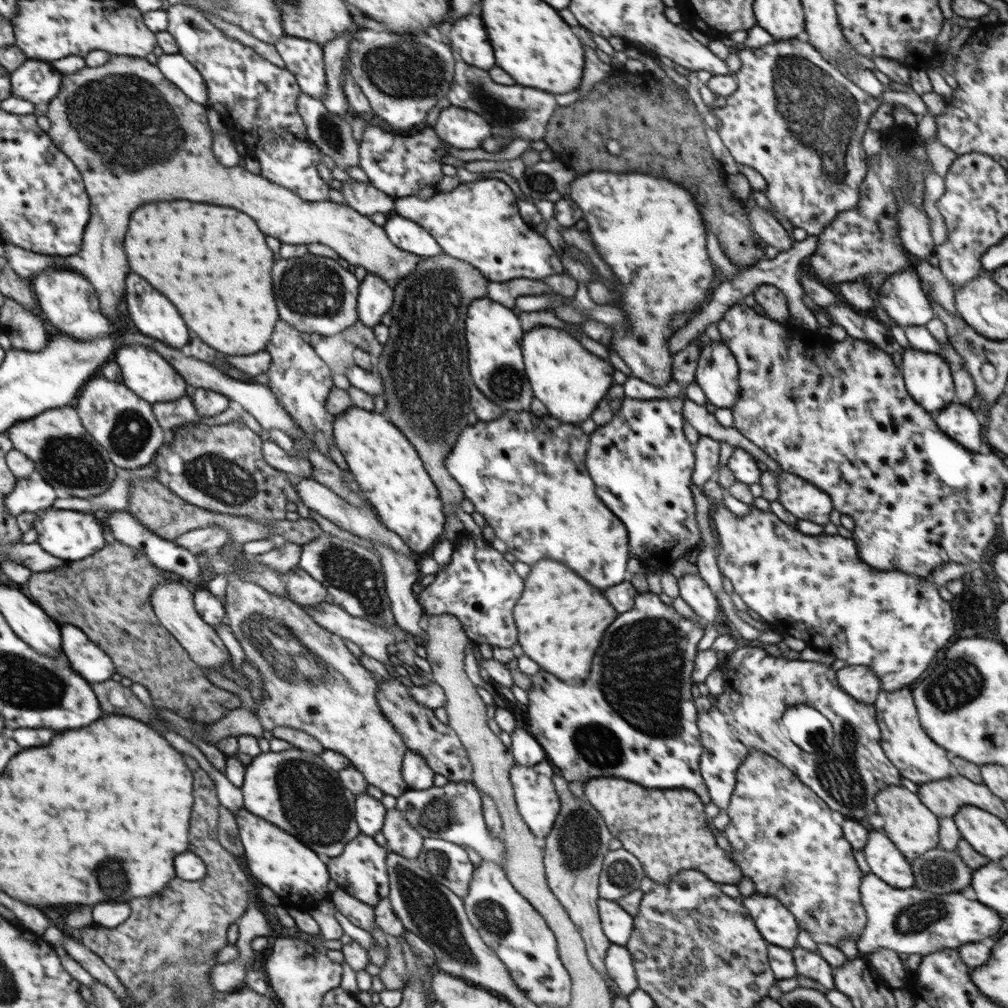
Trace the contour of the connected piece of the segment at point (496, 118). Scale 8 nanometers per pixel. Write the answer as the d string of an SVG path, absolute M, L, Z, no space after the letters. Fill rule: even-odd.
M460 58L456 60L454 70L454 78L447 92L448 100L454 106L471 110L485 118L491 126L492 138L506 138L509 142L514 137L529 142L543 140L548 121L558 108L555 94L528 86L504 87L503 84L492 82L486 70L468 66Z

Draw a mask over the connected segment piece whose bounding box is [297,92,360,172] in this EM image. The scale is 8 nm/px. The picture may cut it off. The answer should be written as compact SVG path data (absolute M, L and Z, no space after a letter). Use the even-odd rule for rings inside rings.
M300 93L297 98L297 109L303 118L307 129L307 139L316 146L317 150L329 156L336 167L346 172L349 167L359 167L359 143L354 138L352 124L342 120L339 116L333 115L321 100L308 96L308 93Z

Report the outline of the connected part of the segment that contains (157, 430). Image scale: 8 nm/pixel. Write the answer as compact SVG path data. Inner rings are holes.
M98 376L84 387L76 405L84 428L107 449L119 469L140 468L152 463L166 442L168 435L153 405L124 383Z

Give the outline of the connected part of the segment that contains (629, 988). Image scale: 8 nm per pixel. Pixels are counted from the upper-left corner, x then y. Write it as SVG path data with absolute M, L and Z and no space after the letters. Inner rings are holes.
M611 943L607 949L605 965L607 973L621 990L621 997L627 999L639 987L630 951L625 946Z

